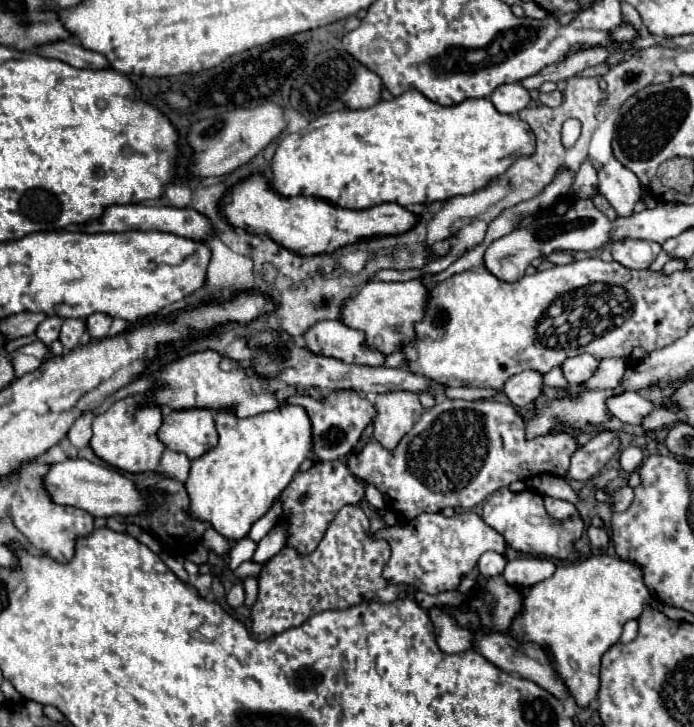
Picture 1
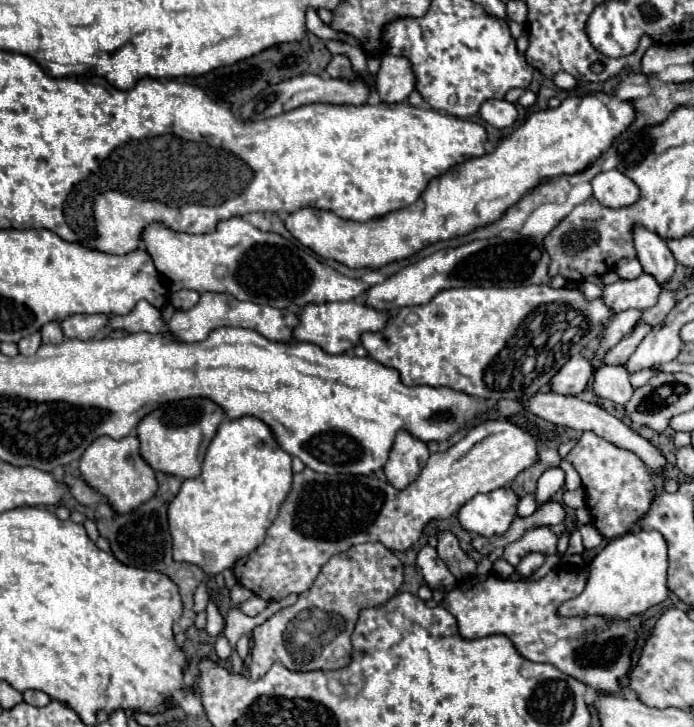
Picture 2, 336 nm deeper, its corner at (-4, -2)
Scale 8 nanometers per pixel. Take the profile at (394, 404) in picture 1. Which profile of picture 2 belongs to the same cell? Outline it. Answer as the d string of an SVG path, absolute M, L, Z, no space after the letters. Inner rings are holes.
M400 429L390 449L390 457L384 465L388 483L396 489L404 489L410 481L416 479L420 469L426 465L428 457L430 457L430 451L426 443L412 437L408 429Z

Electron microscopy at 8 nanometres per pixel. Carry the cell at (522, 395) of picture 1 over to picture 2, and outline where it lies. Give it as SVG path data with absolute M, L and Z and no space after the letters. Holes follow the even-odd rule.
M574 355L568 359L568 363L552 377L550 387L554 393L560 395L578 395L586 389L590 377L592 377L592 361L580 355Z

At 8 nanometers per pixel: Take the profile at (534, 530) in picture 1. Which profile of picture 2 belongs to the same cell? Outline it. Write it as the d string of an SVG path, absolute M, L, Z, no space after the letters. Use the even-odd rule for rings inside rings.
M500 487L490 493L476 495L460 511L458 521L466 531L492 537L506 533L512 521L518 517L516 505L520 497L510 487Z

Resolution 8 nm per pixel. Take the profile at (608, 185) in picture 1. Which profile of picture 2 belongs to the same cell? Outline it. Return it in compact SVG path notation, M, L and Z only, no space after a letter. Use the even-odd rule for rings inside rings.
M634 227L632 231L634 237L634 247L638 253L638 261L642 263L644 271L654 275L660 285L664 285L676 267L676 259L672 257L672 251L660 239L660 235L644 229L644 227Z

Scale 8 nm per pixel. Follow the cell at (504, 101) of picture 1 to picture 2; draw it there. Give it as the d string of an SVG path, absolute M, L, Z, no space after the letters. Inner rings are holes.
M488 99L480 107L480 115L490 125L494 125L498 129L504 129L504 127L510 127L516 121L518 109L516 109L514 103L506 101L506 99Z

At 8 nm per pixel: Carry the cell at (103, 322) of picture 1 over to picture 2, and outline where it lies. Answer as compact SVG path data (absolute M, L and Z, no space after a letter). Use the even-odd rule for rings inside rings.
M72 315L64 319L62 331L68 339L80 339L88 341L94 339L94 335L108 323L108 315Z

